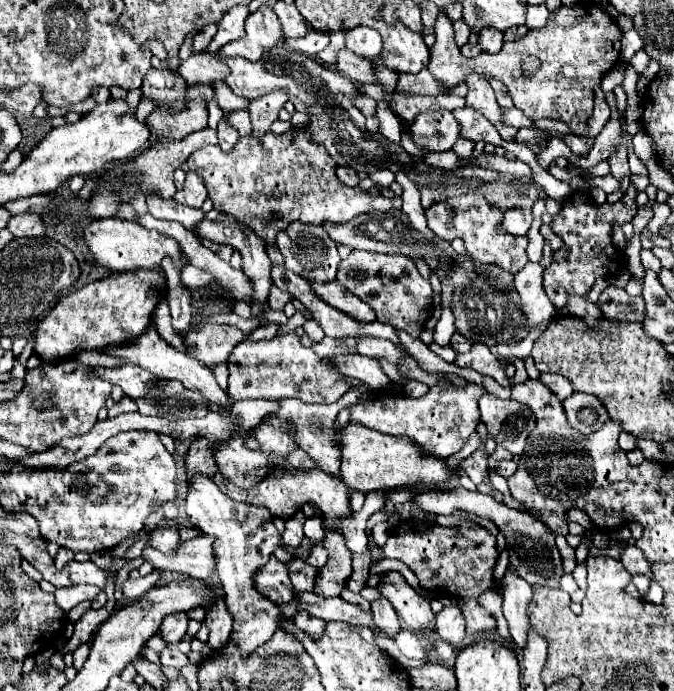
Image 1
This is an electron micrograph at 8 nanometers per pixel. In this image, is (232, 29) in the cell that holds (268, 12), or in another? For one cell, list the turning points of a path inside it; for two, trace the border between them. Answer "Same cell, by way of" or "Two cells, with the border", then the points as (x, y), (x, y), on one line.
Two cells, with the border (217, 54), (226, 43), (237, 41), (243, 37), (246, 22), (251, 13)

